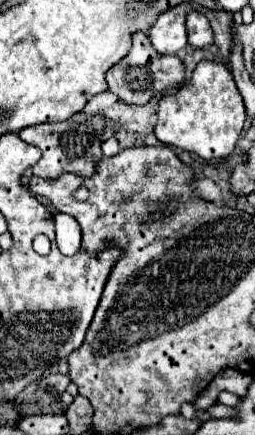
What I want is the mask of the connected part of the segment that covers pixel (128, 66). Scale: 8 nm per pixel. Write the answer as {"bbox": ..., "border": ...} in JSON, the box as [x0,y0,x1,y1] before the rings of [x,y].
{"bbox":[107,31,185,105],"border":[[[137,31],[133,37],[131,51],[115,65],[111,71],[107,71],[107,85],[109,91],[115,93],[123,103],[133,103],[133,105],[145,105],[155,97],[157,93],[165,91],[167,87],[177,87],[185,79],[185,67],[179,57],[175,55],[157,55],[153,51],[147,33]]]}

